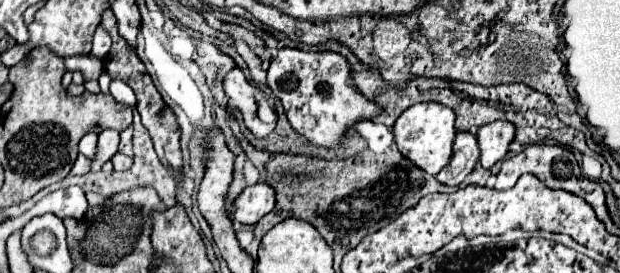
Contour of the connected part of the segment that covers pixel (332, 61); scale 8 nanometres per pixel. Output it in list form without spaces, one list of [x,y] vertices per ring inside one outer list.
[[[284,47],[270,61],[268,87],[274,97],[282,101],[294,131],[316,147],[336,149],[344,143],[352,125],[374,119],[384,111],[378,103],[366,99],[354,85],[348,83],[350,75],[350,63],[336,51],[302,51],[298,47]]]

